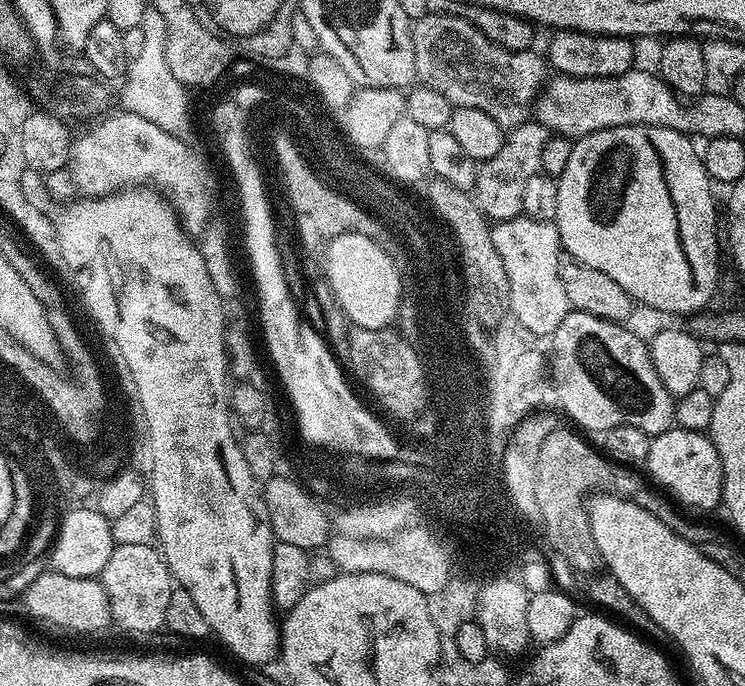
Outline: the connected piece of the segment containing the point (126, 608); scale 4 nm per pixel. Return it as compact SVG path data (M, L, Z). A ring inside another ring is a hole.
M151 544L113 545L110 559L100 575L100 586L107 594L111 619L136 634L164 628L167 603L174 587L168 566L157 547Z

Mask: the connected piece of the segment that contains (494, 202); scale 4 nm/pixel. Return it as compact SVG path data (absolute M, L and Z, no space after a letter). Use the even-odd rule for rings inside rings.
M529 118L505 135L502 150L498 150L494 158L483 161L477 167L474 199L489 221L513 220L523 213L522 189L528 179L534 178L534 174L540 171L542 149L546 147L549 135L548 128L542 126L539 120Z

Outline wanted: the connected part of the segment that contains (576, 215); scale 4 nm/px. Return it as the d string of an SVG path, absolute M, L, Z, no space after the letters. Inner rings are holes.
M635 124L634 126L618 126L598 130L589 136L579 137L573 143L570 150L570 159L566 162L566 170L558 177L558 214L554 221L556 229L560 231L561 249L569 257L586 267L600 270L602 274L608 274L610 278L622 286L626 294L632 297L637 305L645 304L656 312L669 312L672 316L685 316L691 318L707 309L720 284L720 240L716 237L716 200L712 197L714 182L708 176L704 168L701 153L696 153L696 148L685 133L673 128L662 126L646 126Z

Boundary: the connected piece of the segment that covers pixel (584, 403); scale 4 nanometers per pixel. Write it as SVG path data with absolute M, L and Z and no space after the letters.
M570 310L566 314L566 318L562 318L562 322L556 327L555 332L550 337L550 380L556 383L556 396L560 399L560 404L564 407L564 412L579 426L585 433L595 434L602 430L610 430L614 426L638 426L638 430L642 430L648 436L657 436L660 432L665 432L674 424L674 397L666 390L666 386L662 386L662 378L658 378L658 374L654 374L654 362L650 362L650 354L648 353L648 345L642 339L639 340L634 333L628 329L623 323L608 321L606 318L596 317L594 314L588 314L575 310Z

